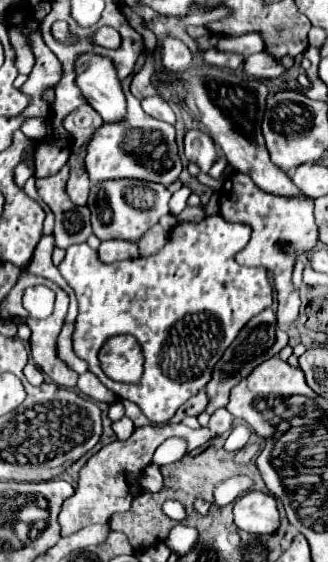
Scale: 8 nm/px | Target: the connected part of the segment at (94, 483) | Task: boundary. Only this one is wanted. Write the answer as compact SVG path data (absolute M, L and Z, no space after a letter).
M164 423L162 427L138 427L130 439L126 441L114 441L110 445L104 445L96 455L88 459L88 463L80 471L78 479L78 489L76 493L64 501L62 513L58 517L62 525L62 537L68 537L76 531L80 531L86 525L92 523L108 523L114 513L124 513L132 505L132 499L140 493L140 477L144 473L144 467L152 463L152 455L158 445L162 445L170 437L184 437L190 445L202 445L206 443L204 435L200 437L200 431L192 431L186 425L178 423Z

